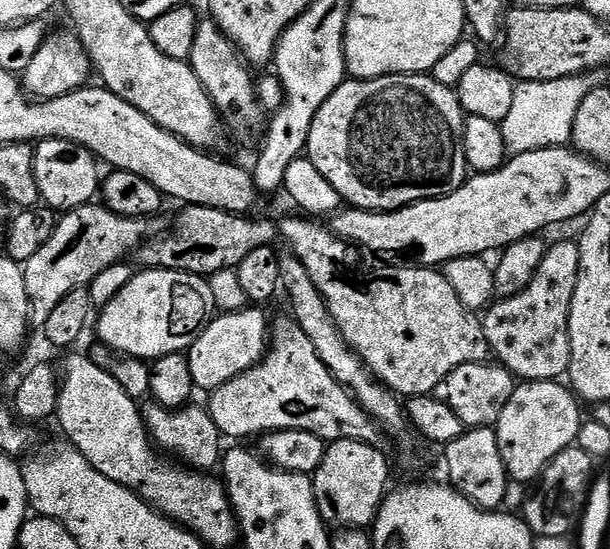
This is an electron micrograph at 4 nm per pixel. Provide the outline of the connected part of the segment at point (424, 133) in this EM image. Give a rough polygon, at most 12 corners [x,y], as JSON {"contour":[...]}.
{"contour":[[429,74],[347,78],[305,154],[351,208],[466,182],[464,112]]}

